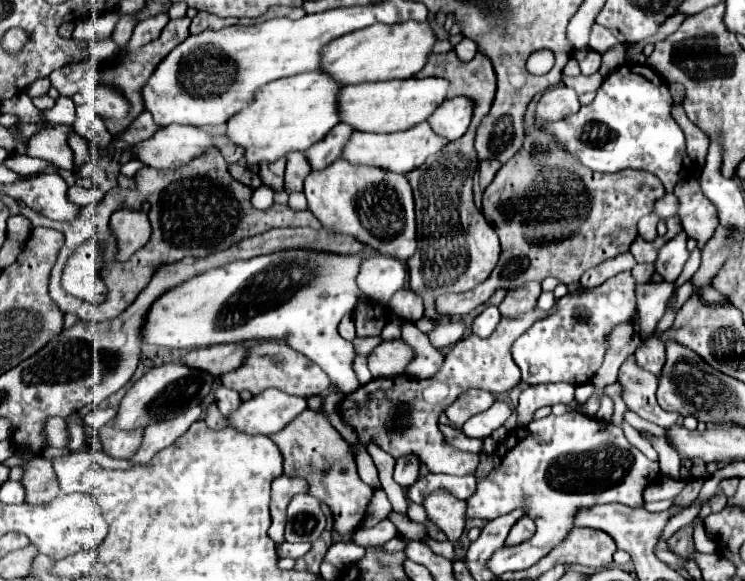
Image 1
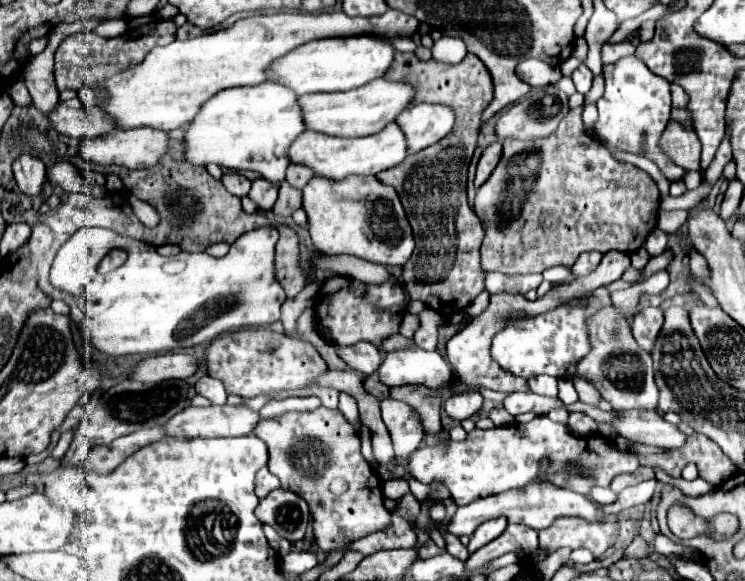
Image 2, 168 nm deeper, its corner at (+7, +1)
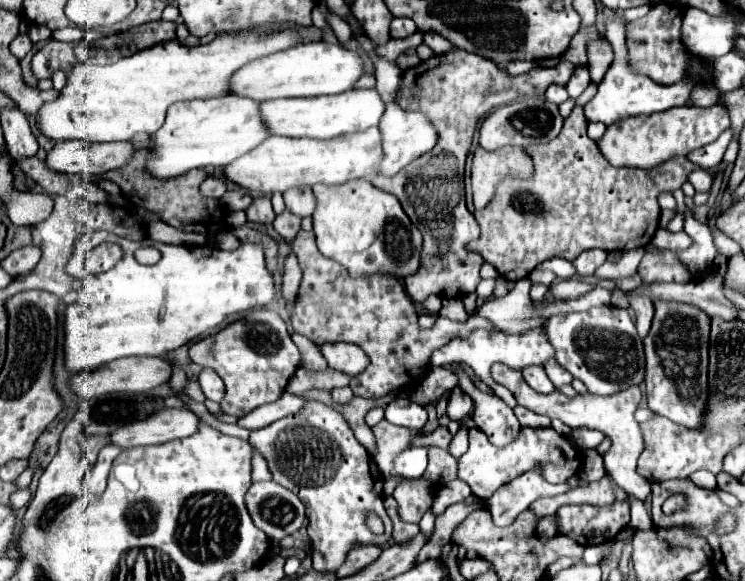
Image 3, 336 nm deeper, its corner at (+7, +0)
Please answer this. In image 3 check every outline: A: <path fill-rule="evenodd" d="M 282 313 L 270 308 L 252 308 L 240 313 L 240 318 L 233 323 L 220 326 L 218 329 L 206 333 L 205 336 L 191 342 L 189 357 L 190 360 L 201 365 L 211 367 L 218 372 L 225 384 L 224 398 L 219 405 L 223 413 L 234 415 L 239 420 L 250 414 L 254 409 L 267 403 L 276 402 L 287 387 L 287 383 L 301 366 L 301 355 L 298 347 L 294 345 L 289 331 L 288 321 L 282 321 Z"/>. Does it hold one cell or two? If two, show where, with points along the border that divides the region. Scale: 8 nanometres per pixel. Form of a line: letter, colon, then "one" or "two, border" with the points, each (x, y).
A: one

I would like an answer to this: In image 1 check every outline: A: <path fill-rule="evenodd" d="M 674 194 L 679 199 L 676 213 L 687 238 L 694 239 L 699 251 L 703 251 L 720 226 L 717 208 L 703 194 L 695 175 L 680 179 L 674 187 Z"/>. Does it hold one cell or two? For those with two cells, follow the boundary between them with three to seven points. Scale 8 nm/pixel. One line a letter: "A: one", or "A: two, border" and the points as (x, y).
A: one

